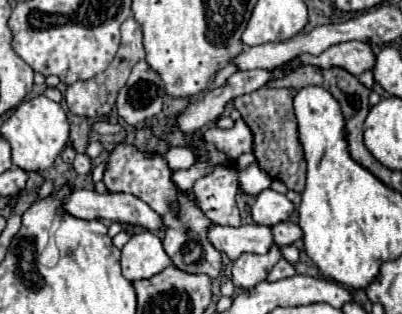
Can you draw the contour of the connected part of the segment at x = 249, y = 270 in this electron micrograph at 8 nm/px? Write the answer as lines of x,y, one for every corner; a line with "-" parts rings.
273,244
273,250
267,254
241,254
233,264
233,284
243,290
255,288
267,278
269,270
279,262
279,258
281,248
277,244

